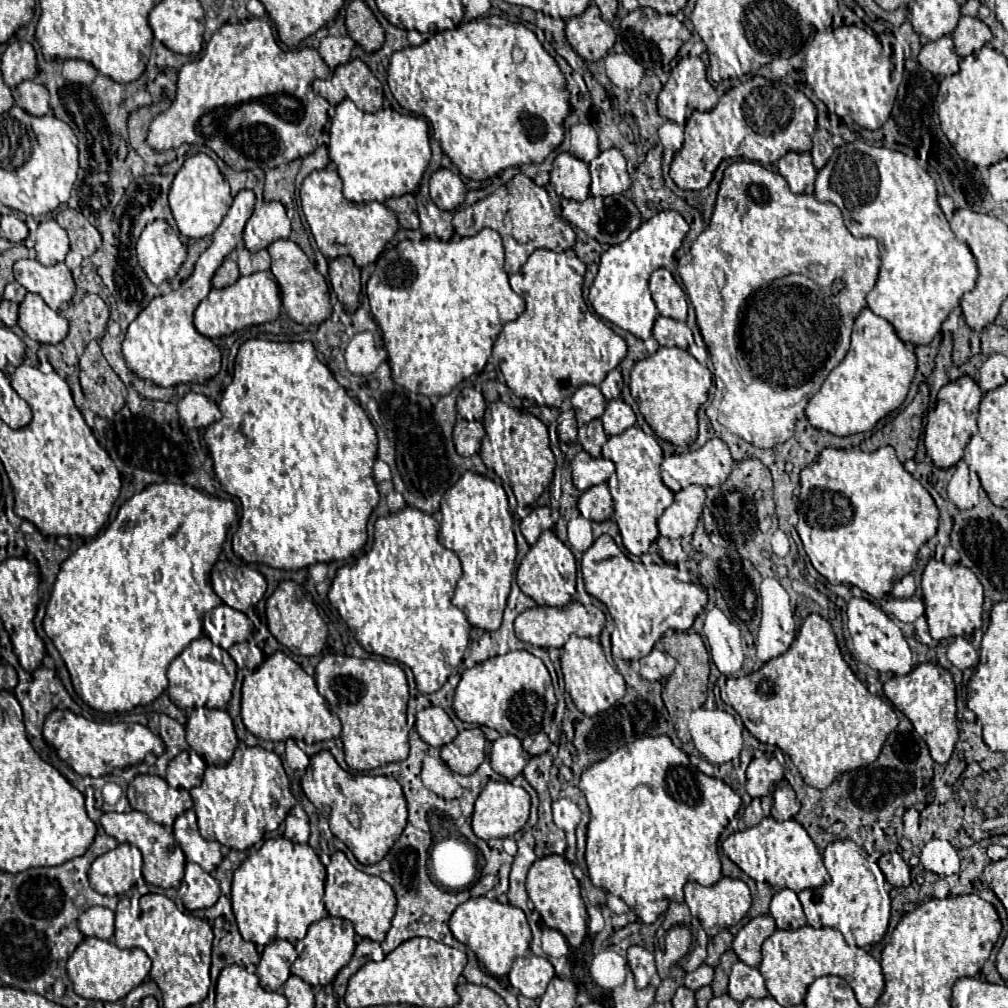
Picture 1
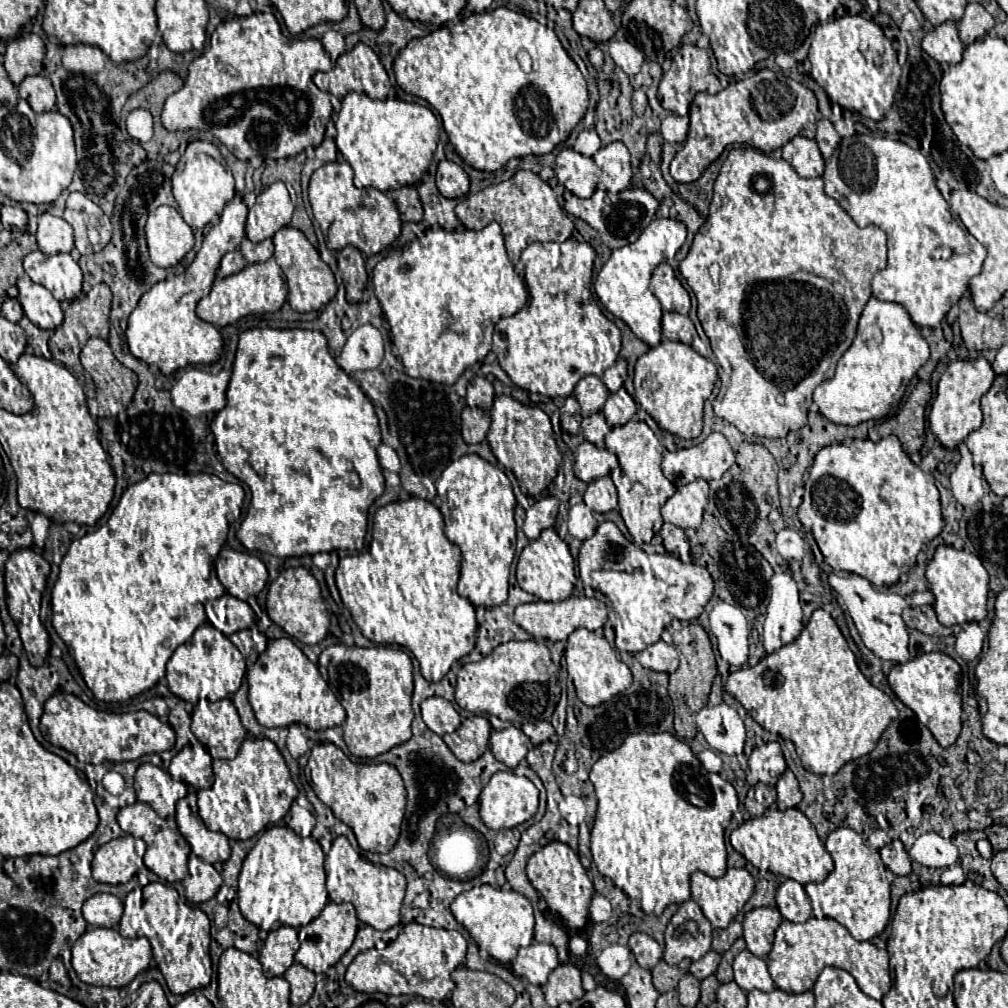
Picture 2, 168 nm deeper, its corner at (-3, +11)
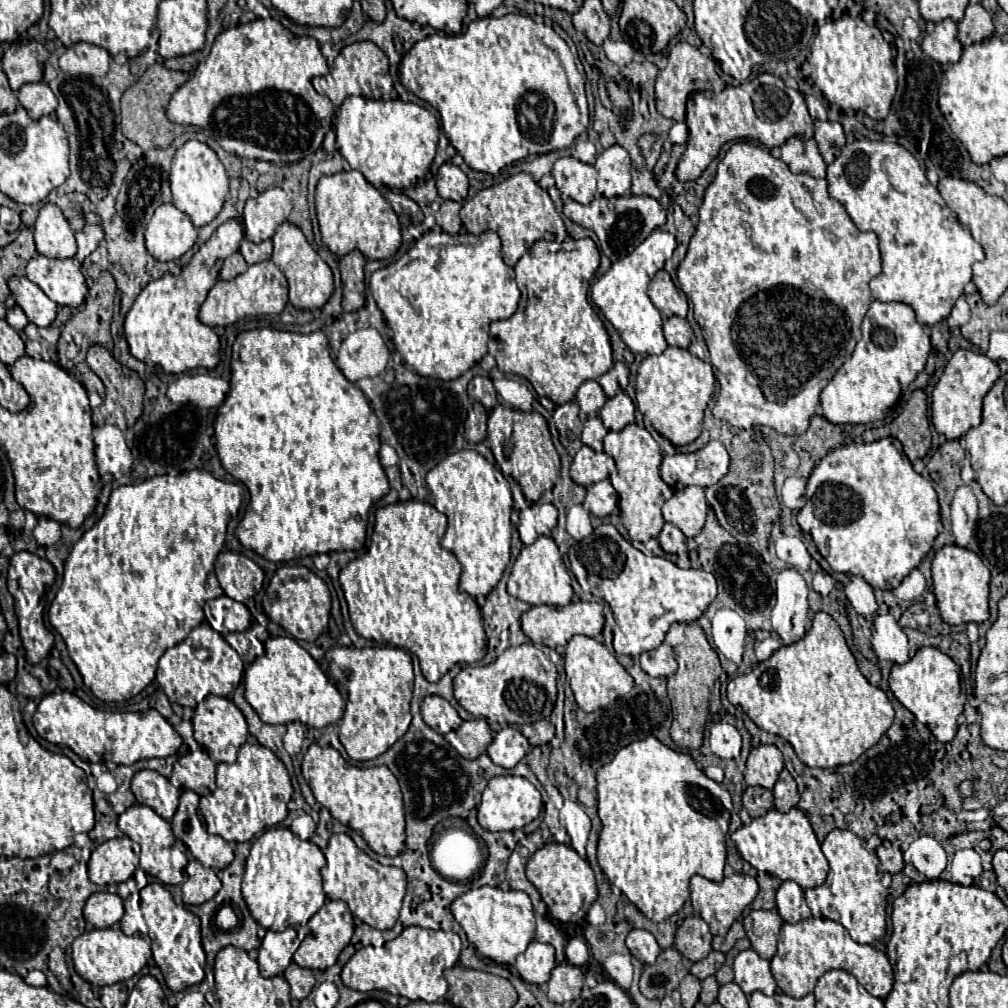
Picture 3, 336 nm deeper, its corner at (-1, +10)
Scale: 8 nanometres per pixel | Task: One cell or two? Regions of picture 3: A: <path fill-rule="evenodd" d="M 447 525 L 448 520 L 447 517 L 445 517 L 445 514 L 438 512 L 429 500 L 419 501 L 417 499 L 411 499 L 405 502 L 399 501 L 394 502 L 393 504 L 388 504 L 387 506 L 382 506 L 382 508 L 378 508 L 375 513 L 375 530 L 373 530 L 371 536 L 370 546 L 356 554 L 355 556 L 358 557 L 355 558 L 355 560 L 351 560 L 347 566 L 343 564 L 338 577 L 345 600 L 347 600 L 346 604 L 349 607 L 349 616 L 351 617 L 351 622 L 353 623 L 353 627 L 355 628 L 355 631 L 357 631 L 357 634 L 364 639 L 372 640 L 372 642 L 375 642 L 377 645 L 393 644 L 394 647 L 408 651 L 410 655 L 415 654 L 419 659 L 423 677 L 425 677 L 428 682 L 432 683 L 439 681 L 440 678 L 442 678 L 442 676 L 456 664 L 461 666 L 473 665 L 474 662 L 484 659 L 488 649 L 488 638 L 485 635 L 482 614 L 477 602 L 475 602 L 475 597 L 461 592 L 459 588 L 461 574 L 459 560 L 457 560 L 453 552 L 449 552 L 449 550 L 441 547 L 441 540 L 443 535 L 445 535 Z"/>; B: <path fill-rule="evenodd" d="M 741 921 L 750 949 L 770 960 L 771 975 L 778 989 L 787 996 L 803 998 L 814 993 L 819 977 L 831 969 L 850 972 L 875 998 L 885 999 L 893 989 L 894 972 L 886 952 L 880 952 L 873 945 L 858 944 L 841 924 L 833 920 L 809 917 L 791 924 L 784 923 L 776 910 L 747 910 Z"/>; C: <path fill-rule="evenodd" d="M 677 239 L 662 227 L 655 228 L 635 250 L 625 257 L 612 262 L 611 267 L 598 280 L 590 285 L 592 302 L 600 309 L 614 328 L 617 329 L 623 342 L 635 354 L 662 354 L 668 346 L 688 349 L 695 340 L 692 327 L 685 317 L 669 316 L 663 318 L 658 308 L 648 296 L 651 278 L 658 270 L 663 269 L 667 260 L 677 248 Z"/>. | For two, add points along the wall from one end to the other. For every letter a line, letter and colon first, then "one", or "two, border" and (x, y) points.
A: one
B: two, border (784, 923), (778, 931), (776, 951), (770, 959)
C: two, border (663, 318), (661, 329), (668, 345)

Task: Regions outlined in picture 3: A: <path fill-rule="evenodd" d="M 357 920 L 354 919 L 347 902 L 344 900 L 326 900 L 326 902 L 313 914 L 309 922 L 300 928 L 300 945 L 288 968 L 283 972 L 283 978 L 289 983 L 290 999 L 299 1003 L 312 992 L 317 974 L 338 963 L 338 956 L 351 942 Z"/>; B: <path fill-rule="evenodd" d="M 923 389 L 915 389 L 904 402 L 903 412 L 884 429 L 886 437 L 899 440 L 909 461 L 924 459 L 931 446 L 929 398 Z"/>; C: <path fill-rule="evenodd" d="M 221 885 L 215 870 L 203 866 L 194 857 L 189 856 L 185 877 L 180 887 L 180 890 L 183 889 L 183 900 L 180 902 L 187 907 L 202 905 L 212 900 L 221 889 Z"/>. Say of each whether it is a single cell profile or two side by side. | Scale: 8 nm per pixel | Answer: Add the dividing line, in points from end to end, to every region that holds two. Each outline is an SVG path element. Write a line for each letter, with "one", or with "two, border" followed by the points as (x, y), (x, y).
A: two, border (292, 961), (304, 967), (316, 972)
B: one
C: one

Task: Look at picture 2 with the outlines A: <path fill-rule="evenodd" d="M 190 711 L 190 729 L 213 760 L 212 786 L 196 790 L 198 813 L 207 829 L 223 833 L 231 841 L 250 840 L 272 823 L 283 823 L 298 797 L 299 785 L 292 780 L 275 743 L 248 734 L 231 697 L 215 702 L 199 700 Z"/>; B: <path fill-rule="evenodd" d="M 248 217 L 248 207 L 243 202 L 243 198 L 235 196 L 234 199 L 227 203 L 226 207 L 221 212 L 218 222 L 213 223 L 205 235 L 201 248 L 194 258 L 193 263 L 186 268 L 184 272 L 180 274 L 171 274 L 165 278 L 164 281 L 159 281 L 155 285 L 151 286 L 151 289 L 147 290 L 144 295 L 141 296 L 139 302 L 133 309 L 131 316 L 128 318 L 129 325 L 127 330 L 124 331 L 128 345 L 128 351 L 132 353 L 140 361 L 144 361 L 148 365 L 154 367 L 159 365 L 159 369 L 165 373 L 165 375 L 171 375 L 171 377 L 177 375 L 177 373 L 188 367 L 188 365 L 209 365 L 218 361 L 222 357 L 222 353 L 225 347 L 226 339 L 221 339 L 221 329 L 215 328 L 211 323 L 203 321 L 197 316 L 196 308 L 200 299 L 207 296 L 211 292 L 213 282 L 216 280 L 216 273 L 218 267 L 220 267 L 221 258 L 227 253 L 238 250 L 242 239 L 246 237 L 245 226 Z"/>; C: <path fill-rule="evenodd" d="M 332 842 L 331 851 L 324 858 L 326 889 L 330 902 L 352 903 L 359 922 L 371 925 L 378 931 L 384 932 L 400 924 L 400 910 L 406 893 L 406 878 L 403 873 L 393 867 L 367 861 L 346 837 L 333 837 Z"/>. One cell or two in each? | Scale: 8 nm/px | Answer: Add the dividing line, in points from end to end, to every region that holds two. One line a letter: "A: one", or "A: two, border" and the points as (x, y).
A: two, border (249, 735), (240, 744), (234, 757), (218, 758), (213, 761)
B: one
C: one

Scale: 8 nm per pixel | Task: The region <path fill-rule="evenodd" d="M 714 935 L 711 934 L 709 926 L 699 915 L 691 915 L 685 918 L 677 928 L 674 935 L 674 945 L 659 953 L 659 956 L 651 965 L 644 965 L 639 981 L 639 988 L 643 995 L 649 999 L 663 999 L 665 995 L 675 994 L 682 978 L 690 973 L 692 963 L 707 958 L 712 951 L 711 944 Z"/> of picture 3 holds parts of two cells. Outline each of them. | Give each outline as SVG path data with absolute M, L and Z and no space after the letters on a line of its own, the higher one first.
M699 915L685 918L674 935L674 948L690 962L707 958L714 935Z
M674 945L659 953L651 965L644 965L639 988L649 999L663 999L665 995L675 994L682 978L690 973L692 962L679 954Z

